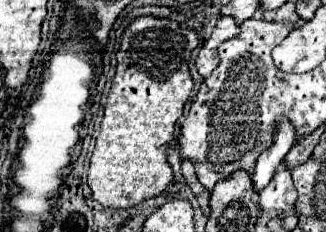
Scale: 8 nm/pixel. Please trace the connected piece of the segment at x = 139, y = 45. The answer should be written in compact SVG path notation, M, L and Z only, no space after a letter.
M137 16L125 28L87 176L93 198L99 204L131 208L145 198L161 194L173 180L167 150L173 142L175 124L193 90L189 58L197 44L199 36L195 30L171 18Z

